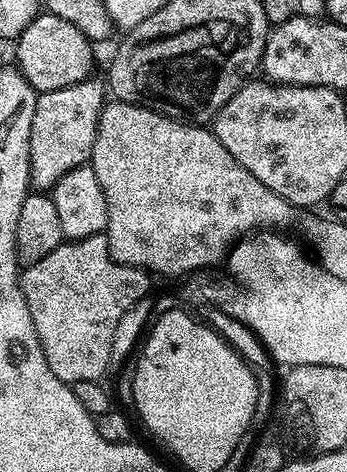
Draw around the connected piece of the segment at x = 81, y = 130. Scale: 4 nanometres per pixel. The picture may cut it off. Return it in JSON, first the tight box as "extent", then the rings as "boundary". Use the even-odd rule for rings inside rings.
{"extent":[29,78,105,190],"boundary":[[[88,78],[61,90],[40,92],[35,98],[35,113],[29,138],[31,188],[50,190],[69,170],[82,168],[91,159],[93,142],[97,138],[97,122],[105,103],[102,79]]]}

